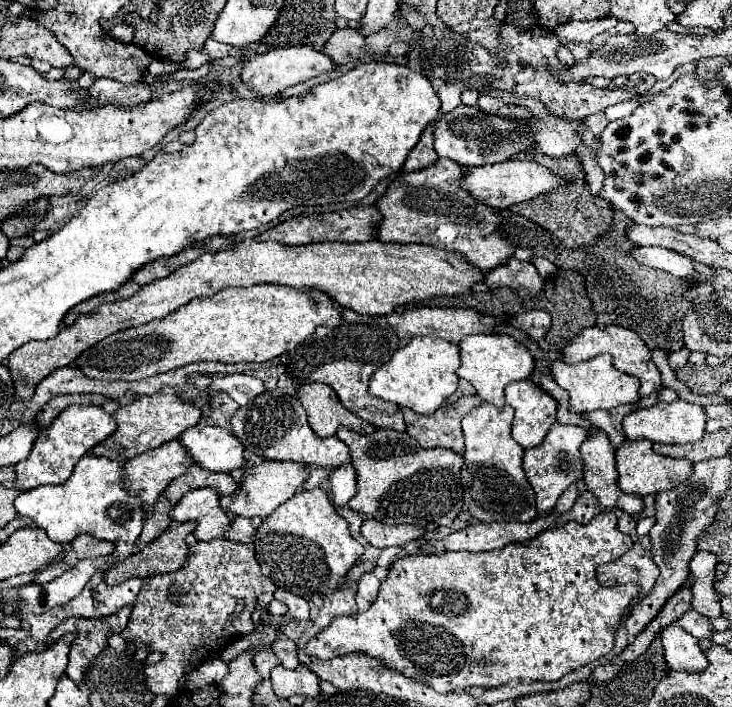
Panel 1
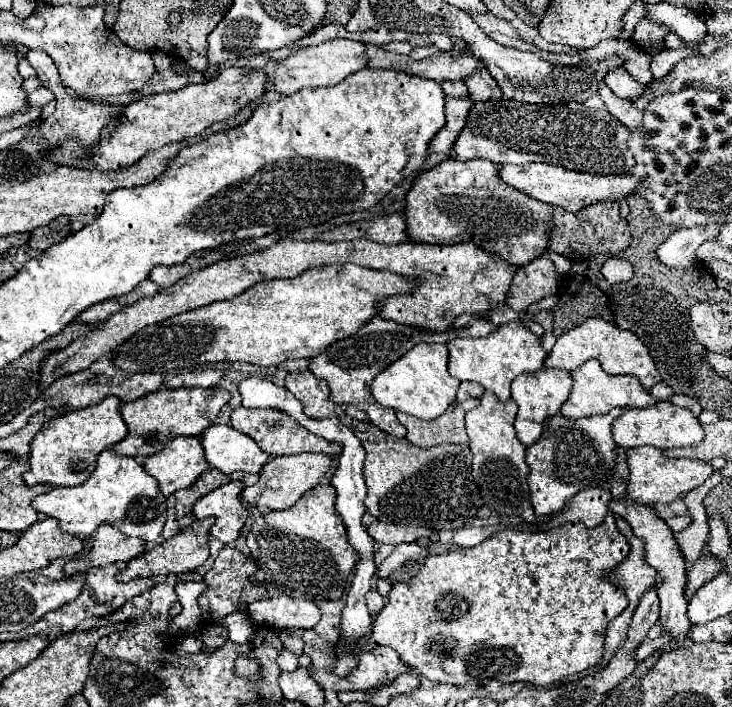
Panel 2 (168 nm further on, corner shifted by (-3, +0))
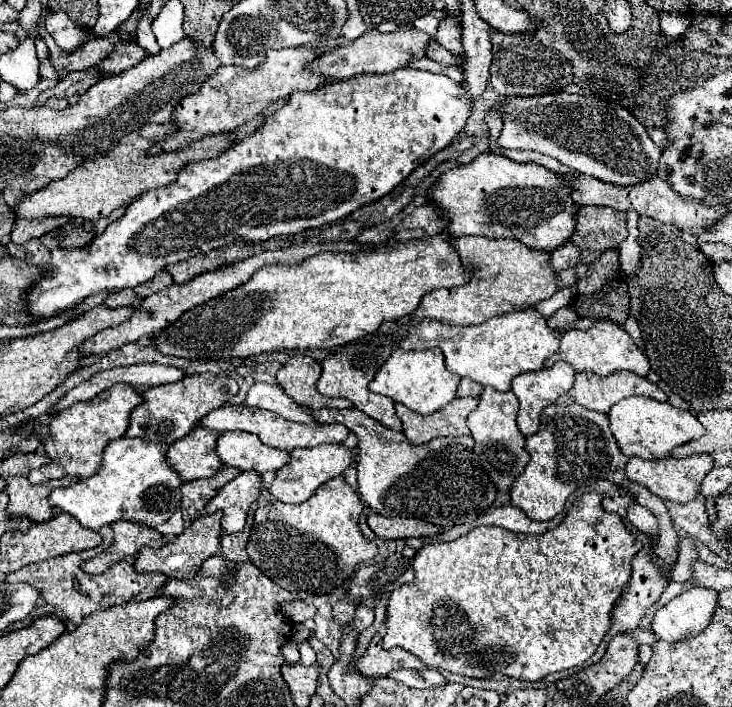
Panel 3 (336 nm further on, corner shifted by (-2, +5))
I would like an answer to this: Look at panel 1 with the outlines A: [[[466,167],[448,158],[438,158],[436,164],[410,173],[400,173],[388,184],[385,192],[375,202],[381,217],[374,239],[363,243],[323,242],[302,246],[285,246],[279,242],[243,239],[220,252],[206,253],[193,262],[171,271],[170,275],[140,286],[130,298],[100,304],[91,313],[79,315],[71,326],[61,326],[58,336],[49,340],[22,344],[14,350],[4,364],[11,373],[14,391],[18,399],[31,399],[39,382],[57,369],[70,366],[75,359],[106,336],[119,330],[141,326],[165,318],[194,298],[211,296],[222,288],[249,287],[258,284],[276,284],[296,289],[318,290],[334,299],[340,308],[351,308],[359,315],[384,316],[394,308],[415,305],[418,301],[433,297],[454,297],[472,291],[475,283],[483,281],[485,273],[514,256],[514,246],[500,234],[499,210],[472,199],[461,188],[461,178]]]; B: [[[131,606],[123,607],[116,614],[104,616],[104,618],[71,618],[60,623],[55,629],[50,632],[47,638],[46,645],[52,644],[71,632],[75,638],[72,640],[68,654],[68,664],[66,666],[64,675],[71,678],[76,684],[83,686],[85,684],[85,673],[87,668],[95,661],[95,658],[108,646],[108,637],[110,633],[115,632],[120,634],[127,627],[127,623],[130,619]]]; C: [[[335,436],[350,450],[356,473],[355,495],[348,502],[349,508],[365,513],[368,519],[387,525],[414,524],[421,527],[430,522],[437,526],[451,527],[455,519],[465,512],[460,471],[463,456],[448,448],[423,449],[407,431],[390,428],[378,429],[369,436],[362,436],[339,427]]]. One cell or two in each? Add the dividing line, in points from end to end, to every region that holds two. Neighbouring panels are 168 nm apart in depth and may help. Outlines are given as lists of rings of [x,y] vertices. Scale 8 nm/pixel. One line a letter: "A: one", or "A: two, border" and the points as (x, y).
A: two, border (374, 239), (385, 242), (418, 242), (457, 251), (471, 266), (484, 273)
B: one
C: one

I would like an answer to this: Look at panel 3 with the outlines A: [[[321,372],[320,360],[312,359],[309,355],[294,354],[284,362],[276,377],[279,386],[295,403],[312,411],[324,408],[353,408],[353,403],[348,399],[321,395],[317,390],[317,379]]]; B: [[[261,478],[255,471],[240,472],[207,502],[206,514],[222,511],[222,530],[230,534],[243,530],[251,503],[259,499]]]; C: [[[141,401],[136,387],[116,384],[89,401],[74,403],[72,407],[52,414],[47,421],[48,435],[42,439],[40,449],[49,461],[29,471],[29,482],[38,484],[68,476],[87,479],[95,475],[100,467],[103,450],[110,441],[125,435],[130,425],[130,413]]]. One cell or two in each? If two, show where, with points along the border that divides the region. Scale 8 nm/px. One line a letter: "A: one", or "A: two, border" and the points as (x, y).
A: one
B: one
C: one

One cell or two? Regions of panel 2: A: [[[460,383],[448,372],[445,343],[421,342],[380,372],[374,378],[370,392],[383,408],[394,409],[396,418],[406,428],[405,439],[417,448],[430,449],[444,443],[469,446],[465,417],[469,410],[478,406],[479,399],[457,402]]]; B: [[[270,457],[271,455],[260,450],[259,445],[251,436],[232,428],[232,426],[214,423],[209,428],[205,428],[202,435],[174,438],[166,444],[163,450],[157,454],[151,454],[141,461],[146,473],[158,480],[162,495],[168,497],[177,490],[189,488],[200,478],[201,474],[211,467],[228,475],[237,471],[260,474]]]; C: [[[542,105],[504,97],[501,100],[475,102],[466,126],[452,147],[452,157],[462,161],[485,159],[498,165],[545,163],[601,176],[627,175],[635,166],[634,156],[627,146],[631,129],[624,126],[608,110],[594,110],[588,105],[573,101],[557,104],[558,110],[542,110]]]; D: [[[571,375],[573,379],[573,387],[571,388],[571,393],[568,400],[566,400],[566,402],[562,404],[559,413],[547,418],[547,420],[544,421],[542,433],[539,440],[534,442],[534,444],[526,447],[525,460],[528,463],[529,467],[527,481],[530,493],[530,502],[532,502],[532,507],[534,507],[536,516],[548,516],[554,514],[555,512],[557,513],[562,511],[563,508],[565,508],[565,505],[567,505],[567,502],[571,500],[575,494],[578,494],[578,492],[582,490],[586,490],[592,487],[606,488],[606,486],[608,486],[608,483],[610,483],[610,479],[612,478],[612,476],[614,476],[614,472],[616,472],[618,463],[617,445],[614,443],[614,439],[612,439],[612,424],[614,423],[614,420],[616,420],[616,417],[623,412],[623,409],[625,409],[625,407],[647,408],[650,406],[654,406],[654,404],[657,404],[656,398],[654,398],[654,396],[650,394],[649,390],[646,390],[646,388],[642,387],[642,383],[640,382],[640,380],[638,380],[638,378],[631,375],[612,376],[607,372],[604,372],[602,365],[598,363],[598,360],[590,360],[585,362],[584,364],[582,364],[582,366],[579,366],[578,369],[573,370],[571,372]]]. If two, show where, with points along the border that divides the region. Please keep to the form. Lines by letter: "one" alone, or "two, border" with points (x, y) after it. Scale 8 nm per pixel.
A: two, border (455, 401), (437, 417), (428, 420), (420, 419), (406, 411), (395, 411)
B: two, border (199, 436), (205, 460), (211, 466)
C: one
D: two, border (622, 409), (620, 407), (613, 407), (606, 413), (581, 417), (564, 416), (559, 413)

